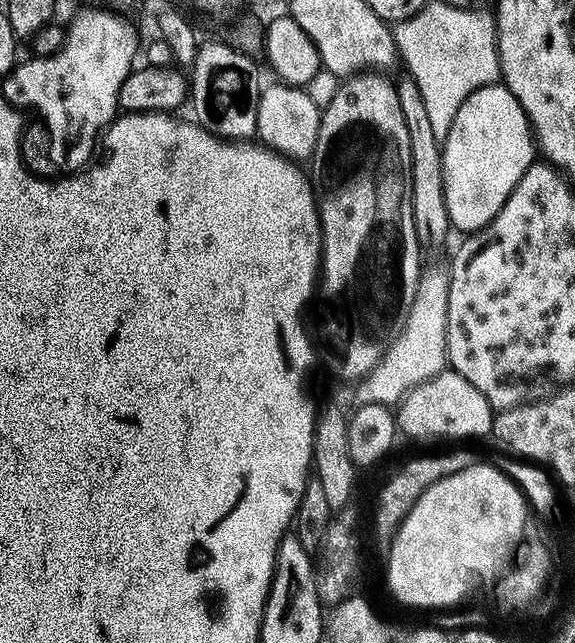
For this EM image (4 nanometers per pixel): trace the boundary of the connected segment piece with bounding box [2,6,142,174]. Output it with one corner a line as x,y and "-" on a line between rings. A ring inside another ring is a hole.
103,6
97,8
84,8
76,17
73,18
69,24
66,24
66,31
64,34
64,41
62,46
54,54
49,56
37,56
35,58
28,58
28,61
17,63
16,67
3,77
2,84
4,84
4,92
2,92
3,99
9,100
12,105
18,110
25,110
24,108
33,108
34,111
40,115
40,120
44,123
44,128
48,131
48,160
56,168
61,168
61,173
75,174
89,163
88,160
92,156
92,143
97,143
98,137
103,133
104,129
116,119
118,109
120,108
120,91
122,90
122,82
126,82
126,78
134,70
134,63
132,59
138,56
138,49
141,47
142,40
136,37
136,28
128,20
123,20
121,13
116,10
109,10

